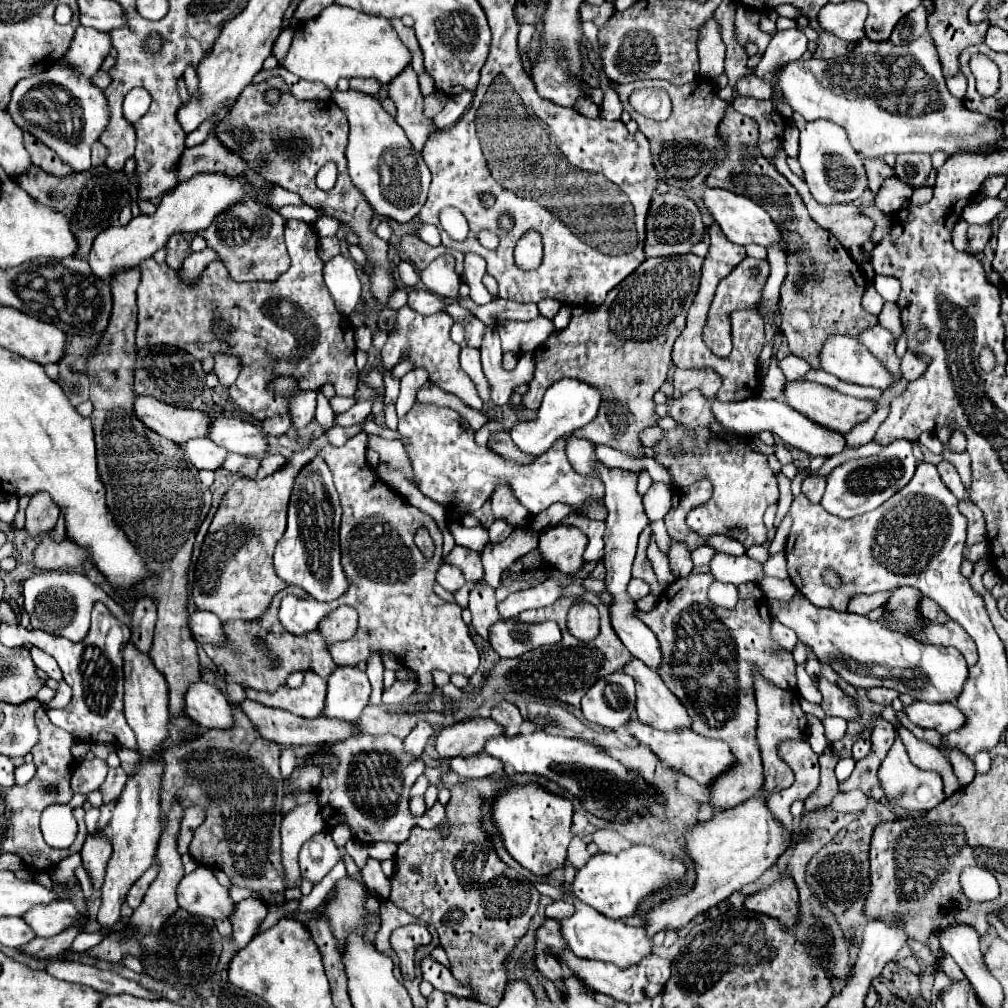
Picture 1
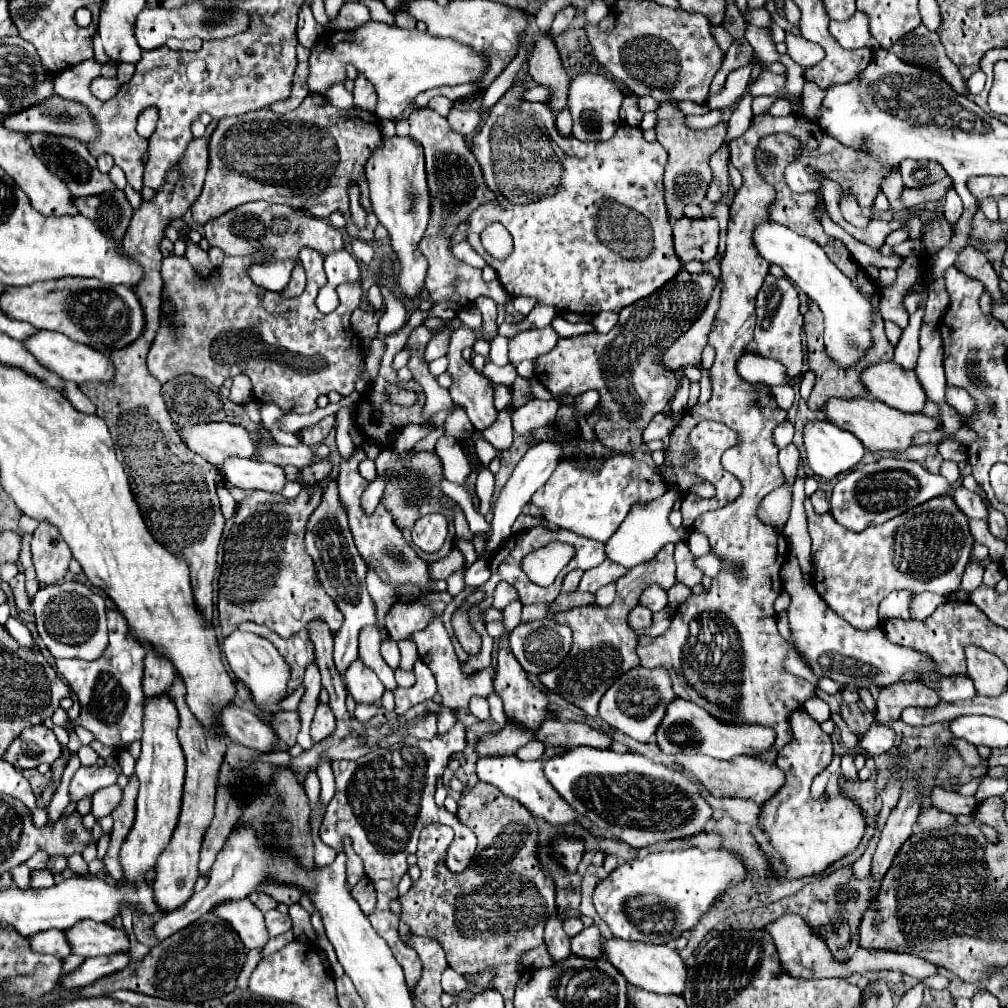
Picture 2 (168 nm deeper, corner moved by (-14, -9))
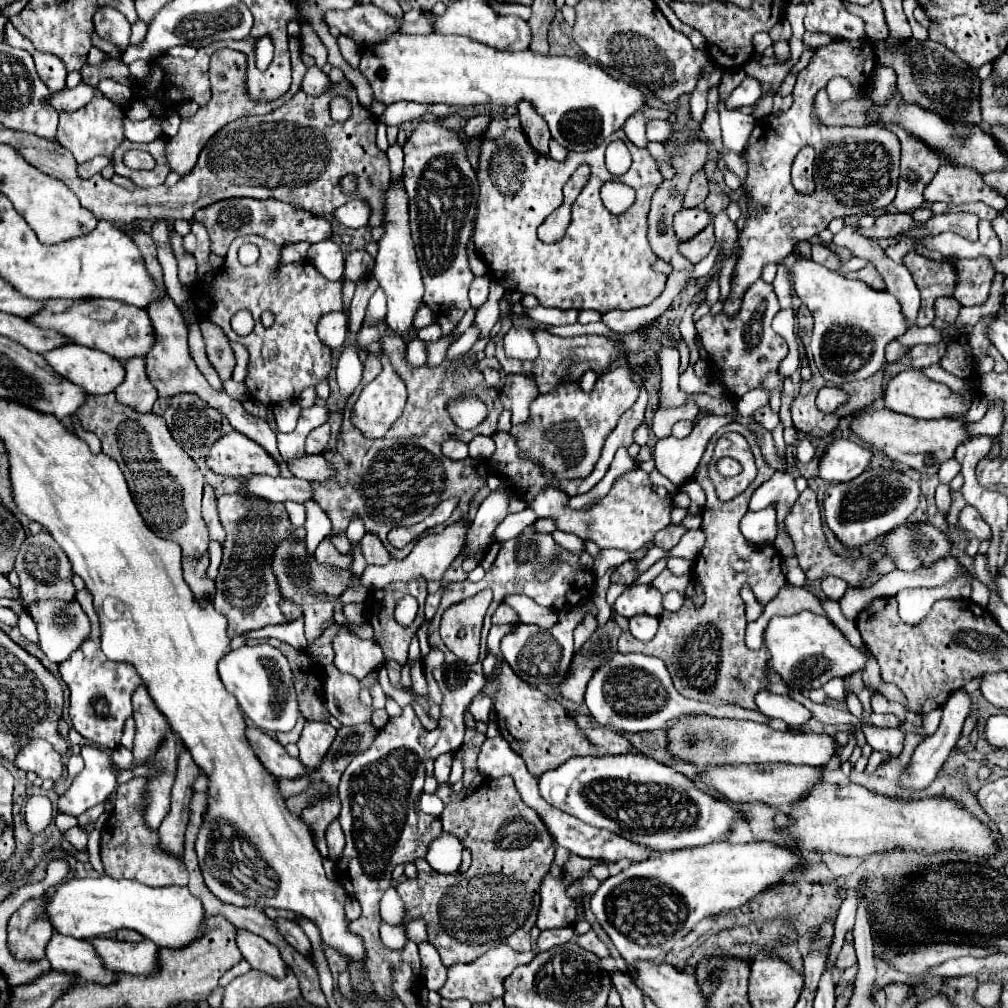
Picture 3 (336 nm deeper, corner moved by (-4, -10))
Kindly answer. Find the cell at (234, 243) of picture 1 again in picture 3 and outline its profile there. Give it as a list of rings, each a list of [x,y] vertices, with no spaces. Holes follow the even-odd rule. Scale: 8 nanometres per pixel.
[[[234,197],[234,199],[222,199],[218,203],[212,203],[200,211],[196,211],[194,215],[196,221],[200,221],[210,235],[210,249],[212,253],[224,257],[230,243],[240,237],[240,235],[248,235],[248,233],[256,233],[264,239],[274,241],[278,247],[284,247],[288,243],[318,243],[330,237],[330,223],[324,217],[318,217],[306,209],[300,209],[296,205],[284,203],[284,201],[276,201],[276,199],[246,199],[246,197]]]

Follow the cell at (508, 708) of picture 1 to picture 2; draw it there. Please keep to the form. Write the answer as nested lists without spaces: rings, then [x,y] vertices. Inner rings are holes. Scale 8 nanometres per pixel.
[[[530,741],[516,752],[516,756],[522,761],[534,761],[543,755],[545,745],[540,741]]]

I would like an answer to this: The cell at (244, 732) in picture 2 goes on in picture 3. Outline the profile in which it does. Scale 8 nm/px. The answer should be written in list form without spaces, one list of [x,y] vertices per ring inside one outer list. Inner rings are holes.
[[[248,727],[246,735],[248,735],[248,741],[250,741],[252,749],[256,751],[258,759],[274,777],[278,777],[278,779],[302,779],[308,775],[308,769],[300,763],[300,759],[290,757],[278,741],[274,741],[266,733],[262,733],[260,729]]]

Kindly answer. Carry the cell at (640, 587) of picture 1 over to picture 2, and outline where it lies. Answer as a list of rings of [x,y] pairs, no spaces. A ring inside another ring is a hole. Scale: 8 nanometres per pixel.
[[[648,586],[640,596],[640,604],[650,608],[652,612],[660,612],[668,604],[666,590],[662,590],[660,586]]]

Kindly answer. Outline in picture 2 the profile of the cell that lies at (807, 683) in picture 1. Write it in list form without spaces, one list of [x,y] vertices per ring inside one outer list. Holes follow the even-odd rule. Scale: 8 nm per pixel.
[[[832,712],[832,720],[834,720],[836,726],[840,729],[841,738],[845,746],[847,748],[854,748],[857,744],[856,735],[850,731],[838,713]]]

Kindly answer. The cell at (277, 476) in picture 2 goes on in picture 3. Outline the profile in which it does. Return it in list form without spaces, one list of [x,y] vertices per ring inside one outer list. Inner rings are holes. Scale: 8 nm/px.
[[[246,477],[246,485],[252,495],[274,501],[274,503],[306,503],[312,501],[312,487],[308,481],[302,481],[298,477]]]

